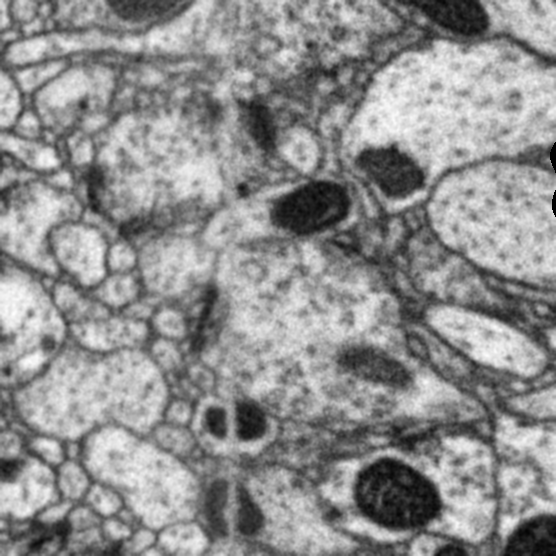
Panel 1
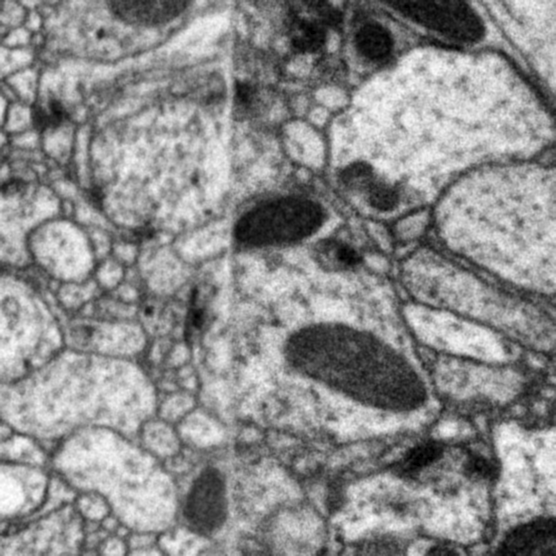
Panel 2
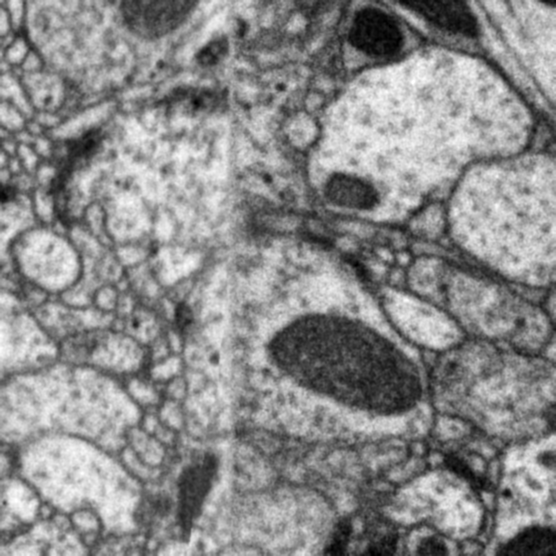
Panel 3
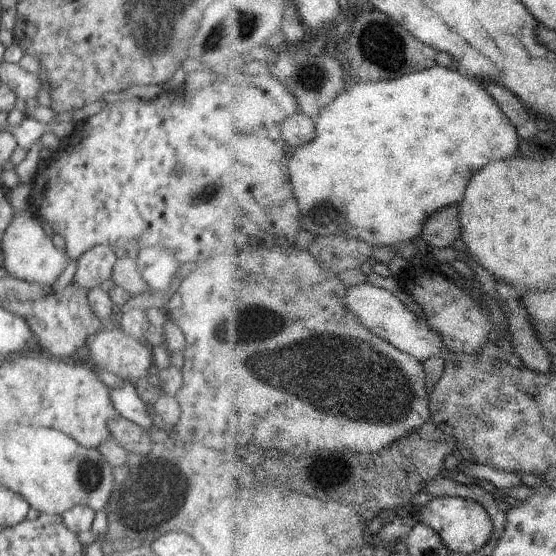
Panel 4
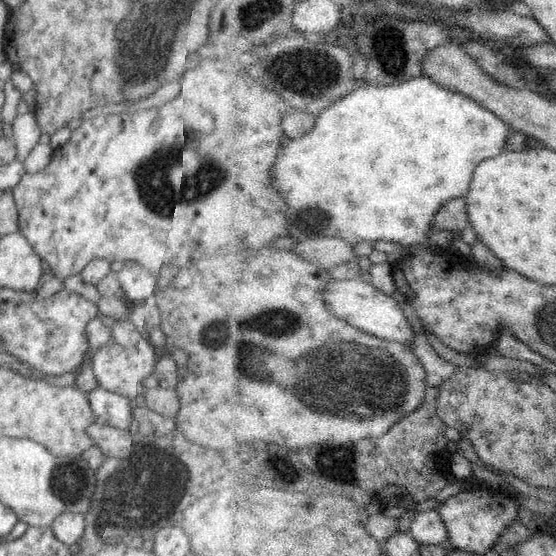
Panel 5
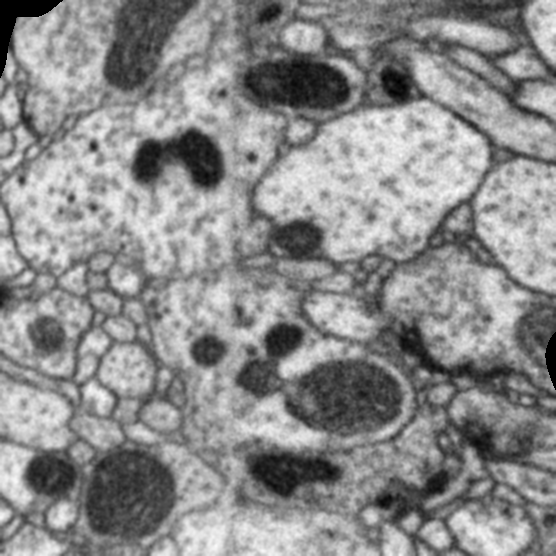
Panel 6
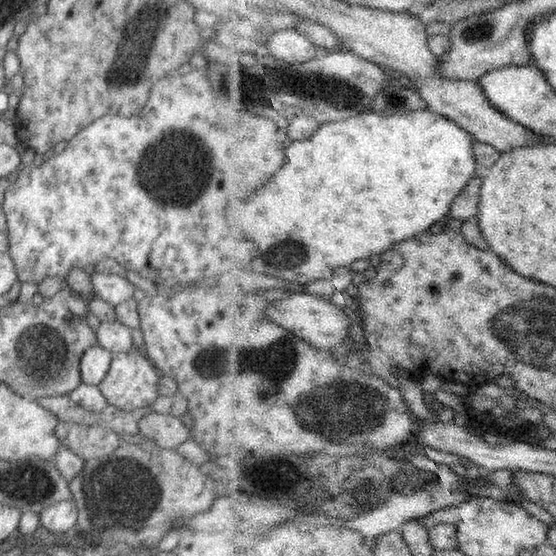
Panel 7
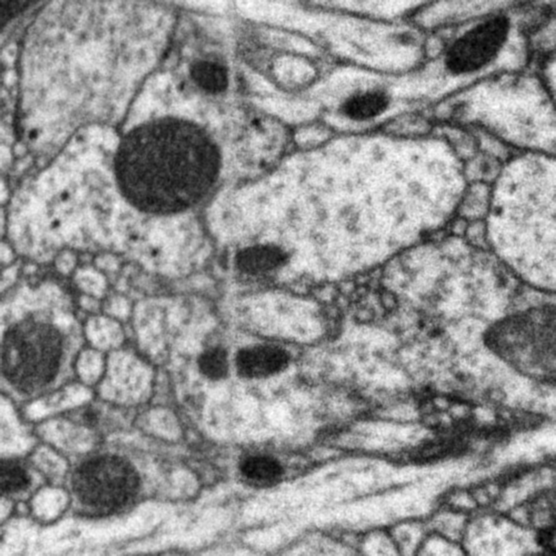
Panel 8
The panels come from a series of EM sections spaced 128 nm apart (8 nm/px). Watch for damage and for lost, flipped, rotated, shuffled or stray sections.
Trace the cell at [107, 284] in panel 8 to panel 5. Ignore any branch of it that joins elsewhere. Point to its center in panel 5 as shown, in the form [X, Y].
[139, 285]

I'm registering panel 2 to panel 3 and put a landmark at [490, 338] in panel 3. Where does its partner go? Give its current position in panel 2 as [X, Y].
[490, 346]

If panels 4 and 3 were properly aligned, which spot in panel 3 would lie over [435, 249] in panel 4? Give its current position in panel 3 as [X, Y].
[435, 241]

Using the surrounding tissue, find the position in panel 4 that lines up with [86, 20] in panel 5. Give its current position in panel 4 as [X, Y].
[87, 12]

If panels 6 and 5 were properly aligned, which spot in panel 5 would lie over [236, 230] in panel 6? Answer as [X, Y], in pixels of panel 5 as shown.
[237, 222]

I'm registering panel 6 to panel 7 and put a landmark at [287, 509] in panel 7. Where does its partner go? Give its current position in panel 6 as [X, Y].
[284, 502]

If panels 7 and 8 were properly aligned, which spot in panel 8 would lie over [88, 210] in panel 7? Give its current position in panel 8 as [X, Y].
[85, 203]

